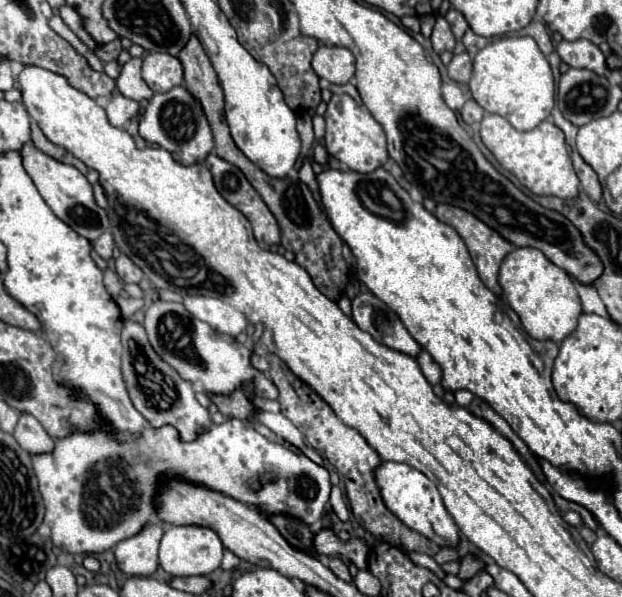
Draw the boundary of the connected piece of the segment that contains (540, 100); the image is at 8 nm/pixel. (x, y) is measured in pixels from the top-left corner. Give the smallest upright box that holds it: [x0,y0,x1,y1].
[470,36,554,132]

